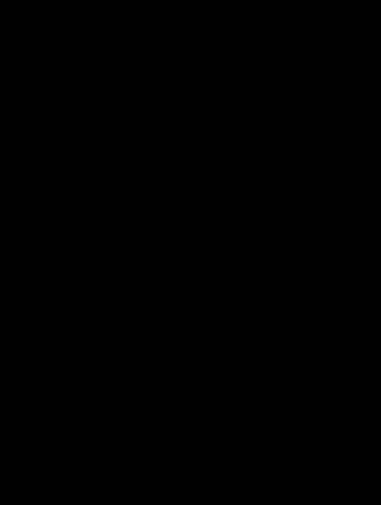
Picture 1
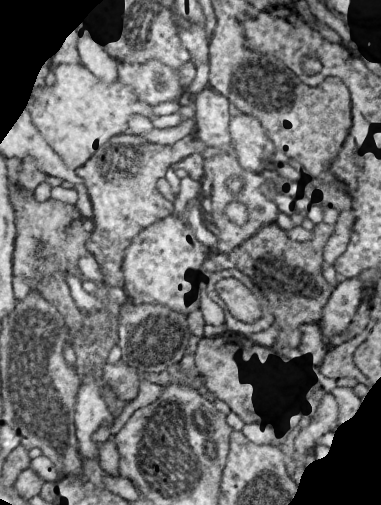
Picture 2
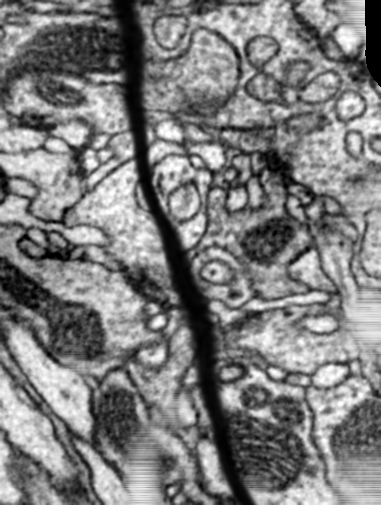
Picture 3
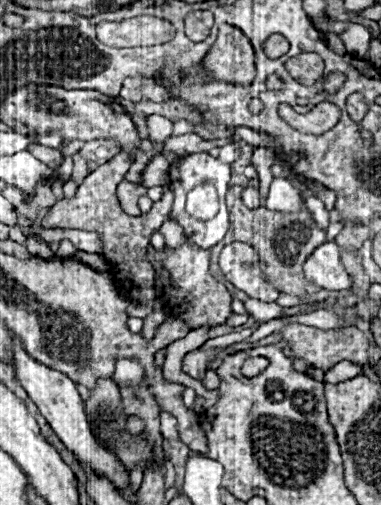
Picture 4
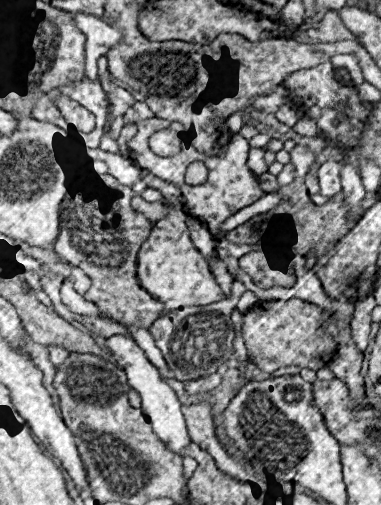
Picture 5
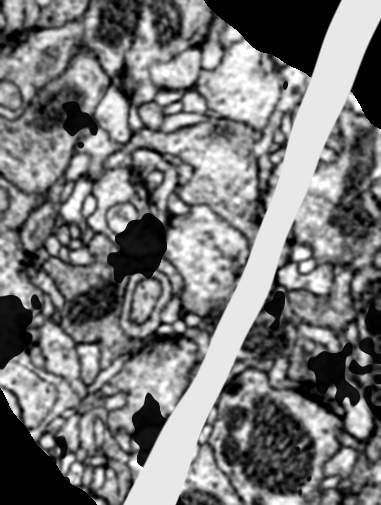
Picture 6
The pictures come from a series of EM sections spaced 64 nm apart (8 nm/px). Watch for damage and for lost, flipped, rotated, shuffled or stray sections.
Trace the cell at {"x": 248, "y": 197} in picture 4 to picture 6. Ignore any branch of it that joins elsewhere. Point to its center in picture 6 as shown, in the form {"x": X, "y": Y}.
{"x": 81, "y": 257}

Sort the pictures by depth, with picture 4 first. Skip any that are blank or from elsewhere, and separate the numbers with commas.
4, 3, 6, 2, 5

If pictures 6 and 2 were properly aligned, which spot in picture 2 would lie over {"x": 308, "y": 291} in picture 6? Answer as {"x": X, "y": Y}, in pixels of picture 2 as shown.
{"x": 100, "y": 311}

